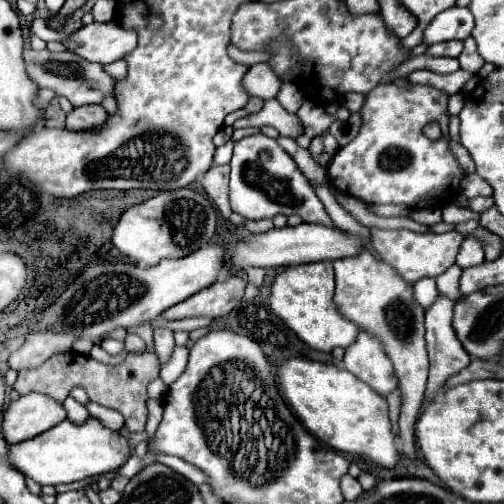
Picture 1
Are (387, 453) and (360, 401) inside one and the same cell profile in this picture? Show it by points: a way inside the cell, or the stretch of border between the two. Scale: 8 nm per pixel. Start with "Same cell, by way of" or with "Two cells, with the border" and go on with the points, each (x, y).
Same cell, by way of (374, 424)

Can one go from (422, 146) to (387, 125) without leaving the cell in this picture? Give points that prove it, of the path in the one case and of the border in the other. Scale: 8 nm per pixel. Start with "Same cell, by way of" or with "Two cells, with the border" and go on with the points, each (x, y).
Same cell, by way of (403, 140)

